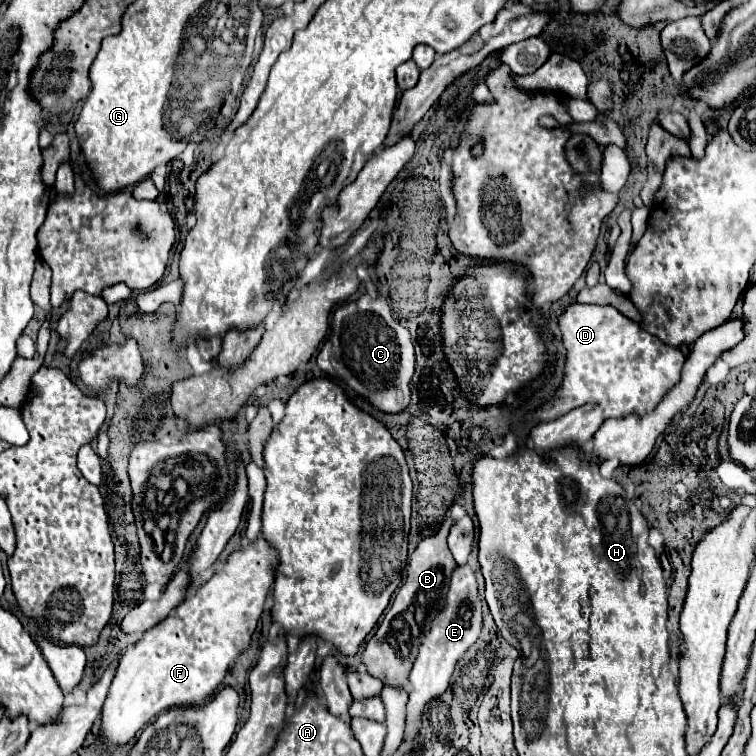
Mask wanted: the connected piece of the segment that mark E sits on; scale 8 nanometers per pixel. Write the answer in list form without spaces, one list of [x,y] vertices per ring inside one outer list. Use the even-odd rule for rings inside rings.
[[[456,565],[446,595],[446,607],[432,619],[430,631],[420,643],[420,653],[410,671],[410,701],[404,739],[412,739],[420,729],[420,715],[432,699],[438,699],[450,683],[458,659],[476,643],[482,631],[482,599],[478,597],[478,581],[470,565]]]

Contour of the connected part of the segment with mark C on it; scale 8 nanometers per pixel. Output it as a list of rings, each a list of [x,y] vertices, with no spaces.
[[[364,293],[360,299],[348,301],[348,303],[344,303],[344,307],[336,309],[336,313],[332,317],[330,335],[324,341],[324,345],[320,347],[316,363],[328,375],[332,375],[336,379],[344,379],[346,385],[350,385],[356,393],[368,397],[368,401],[380,411],[400,413],[410,403],[410,383],[412,383],[414,363],[416,363],[414,347],[410,343],[408,329],[404,329],[400,325],[400,321],[394,317],[394,311],[390,309],[390,303],[382,295],[378,295],[378,299],[370,299],[370,295]]]

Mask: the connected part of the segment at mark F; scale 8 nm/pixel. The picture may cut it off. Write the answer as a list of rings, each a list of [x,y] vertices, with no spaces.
[[[260,533],[248,547],[234,551],[206,585],[192,591],[172,615],[124,653],[102,709],[100,737],[106,745],[130,743],[162,711],[202,705],[218,689],[236,657],[250,645],[278,563],[278,551]]]

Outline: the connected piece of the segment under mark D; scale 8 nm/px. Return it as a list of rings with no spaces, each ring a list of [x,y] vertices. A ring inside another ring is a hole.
[[[574,303],[560,317],[560,329],[568,351],[564,385],[556,391],[554,399],[534,413],[538,421],[552,421],[594,401],[604,409],[606,419],[624,417],[628,413],[646,415],[680,379],[686,359],[684,353],[660,343],[654,335],[640,331],[638,323],[630,321],[610,305]]]

